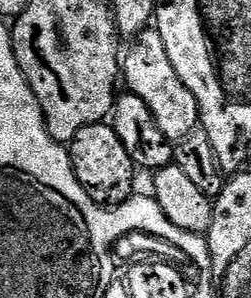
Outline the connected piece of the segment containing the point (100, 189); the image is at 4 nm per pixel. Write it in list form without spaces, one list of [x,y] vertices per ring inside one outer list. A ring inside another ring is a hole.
[[[110,122],[85,125],[85,129],[81,129],[77,137],[73,137],[69,150],[73,173],[81,189],[89,193],[93,202],[102,207],[113,208],[120,207],[127,199],[132,198],[136,190],[134,187],[137,168],[129,157],[129,152],[125,150],[125,145],[121,145],[121,137],[117,137],[114,126]]]

